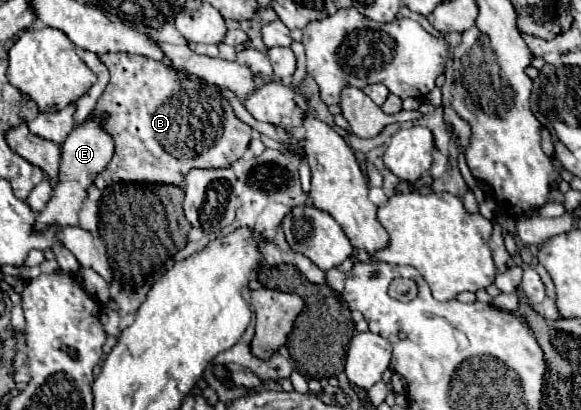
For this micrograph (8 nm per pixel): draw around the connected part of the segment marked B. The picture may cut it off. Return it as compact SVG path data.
M101 54L99 60L109 70L109 84L99 96L93 116L103 116L103 130L113 136L115 152L113 160L107 166L111 182L129 182L129 184L173 184L181 186L187 172L193 168L229 168L237 162L247 150L253 128L241 122L229 100L215 88L197 80L189 80L167 64L153 58L137 54Z

